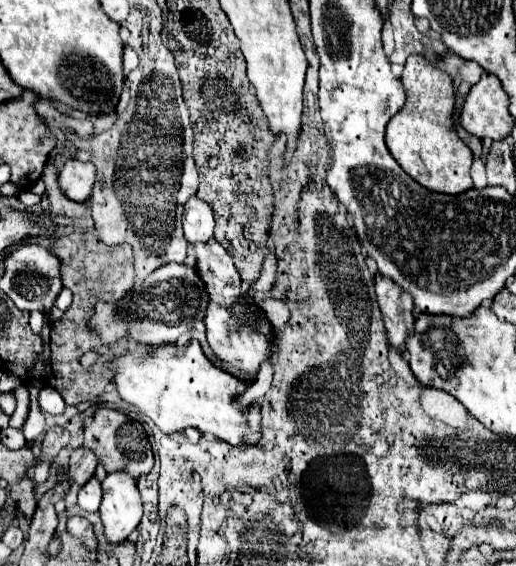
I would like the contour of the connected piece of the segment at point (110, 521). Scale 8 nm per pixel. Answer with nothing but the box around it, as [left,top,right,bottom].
[101,471,143,543]

